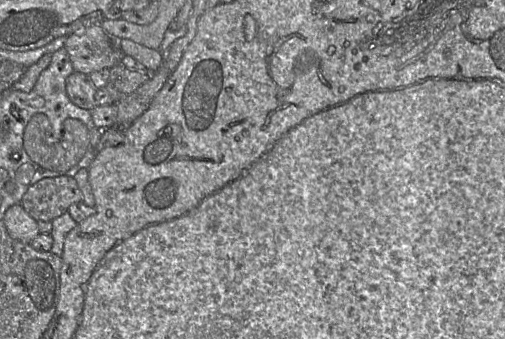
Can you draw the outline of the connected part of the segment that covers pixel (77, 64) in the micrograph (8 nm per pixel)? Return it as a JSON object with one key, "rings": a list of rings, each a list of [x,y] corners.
{"rings":[[[94,24],[67,36],[64,47],[75,72],[90,75],[121,63],[123,53],[100,24]]]}

